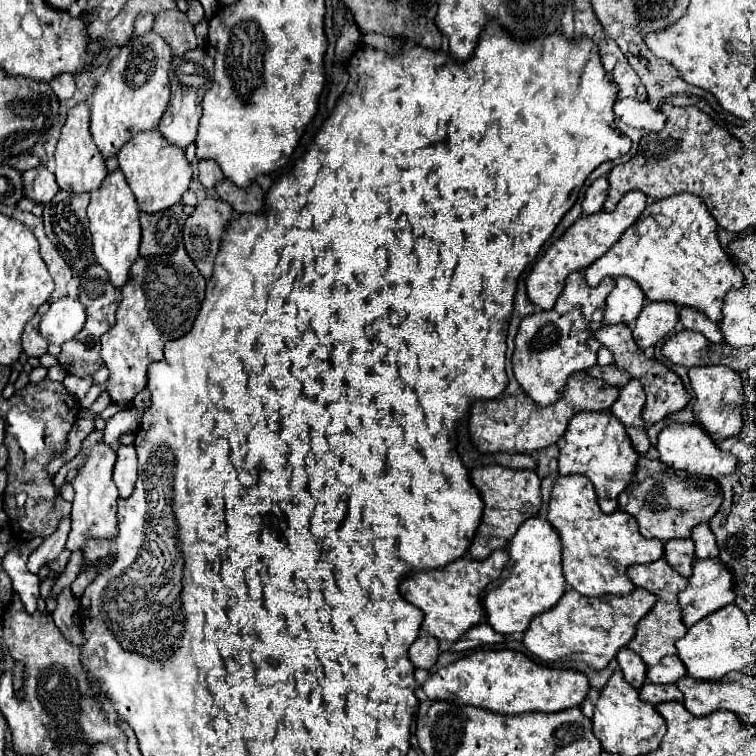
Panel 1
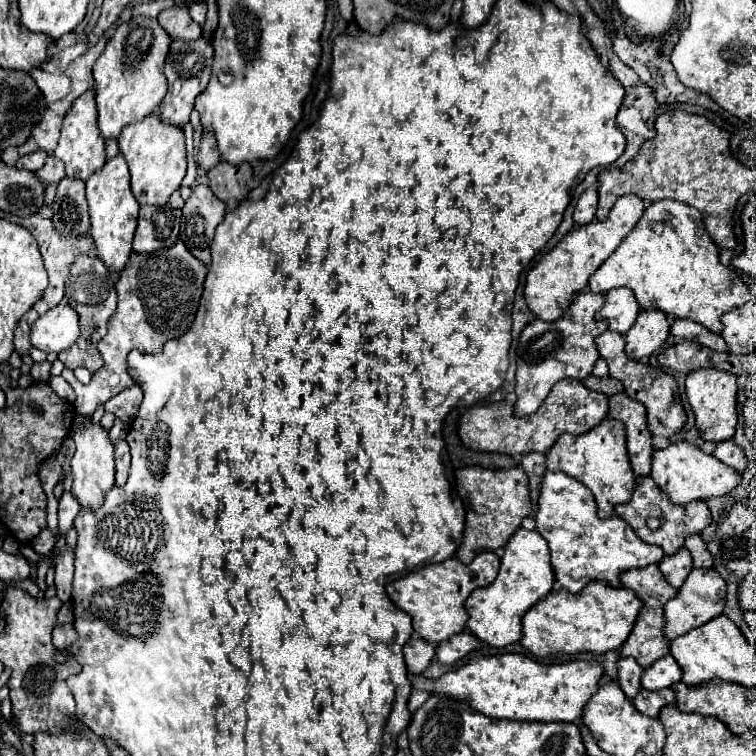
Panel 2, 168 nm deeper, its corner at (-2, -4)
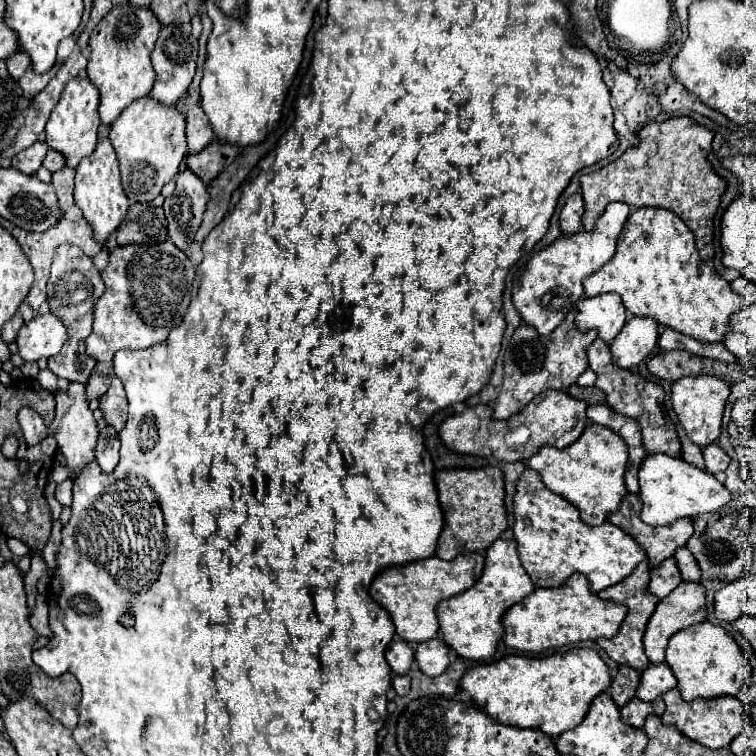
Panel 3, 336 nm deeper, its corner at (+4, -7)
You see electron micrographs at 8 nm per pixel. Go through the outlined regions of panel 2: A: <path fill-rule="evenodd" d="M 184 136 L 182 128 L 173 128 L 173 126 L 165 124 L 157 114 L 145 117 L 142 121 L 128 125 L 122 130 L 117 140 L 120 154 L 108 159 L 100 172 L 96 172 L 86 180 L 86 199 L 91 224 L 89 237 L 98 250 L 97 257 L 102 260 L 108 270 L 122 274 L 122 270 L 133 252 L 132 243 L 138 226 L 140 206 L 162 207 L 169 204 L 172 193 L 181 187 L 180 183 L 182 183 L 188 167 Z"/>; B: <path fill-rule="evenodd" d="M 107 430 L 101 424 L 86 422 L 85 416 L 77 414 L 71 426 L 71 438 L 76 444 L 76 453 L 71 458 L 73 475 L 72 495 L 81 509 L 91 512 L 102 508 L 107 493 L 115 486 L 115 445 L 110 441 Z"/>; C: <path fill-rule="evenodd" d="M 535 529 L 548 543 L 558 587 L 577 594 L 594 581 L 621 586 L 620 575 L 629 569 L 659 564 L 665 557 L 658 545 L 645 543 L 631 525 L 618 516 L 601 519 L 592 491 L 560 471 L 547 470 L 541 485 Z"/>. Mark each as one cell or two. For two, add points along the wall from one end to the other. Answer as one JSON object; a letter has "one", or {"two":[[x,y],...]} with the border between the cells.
{"A":{"two":[[120,154],[123,156],[128,167],[131,193],[140,205]]},"B":"one","C":"one"}

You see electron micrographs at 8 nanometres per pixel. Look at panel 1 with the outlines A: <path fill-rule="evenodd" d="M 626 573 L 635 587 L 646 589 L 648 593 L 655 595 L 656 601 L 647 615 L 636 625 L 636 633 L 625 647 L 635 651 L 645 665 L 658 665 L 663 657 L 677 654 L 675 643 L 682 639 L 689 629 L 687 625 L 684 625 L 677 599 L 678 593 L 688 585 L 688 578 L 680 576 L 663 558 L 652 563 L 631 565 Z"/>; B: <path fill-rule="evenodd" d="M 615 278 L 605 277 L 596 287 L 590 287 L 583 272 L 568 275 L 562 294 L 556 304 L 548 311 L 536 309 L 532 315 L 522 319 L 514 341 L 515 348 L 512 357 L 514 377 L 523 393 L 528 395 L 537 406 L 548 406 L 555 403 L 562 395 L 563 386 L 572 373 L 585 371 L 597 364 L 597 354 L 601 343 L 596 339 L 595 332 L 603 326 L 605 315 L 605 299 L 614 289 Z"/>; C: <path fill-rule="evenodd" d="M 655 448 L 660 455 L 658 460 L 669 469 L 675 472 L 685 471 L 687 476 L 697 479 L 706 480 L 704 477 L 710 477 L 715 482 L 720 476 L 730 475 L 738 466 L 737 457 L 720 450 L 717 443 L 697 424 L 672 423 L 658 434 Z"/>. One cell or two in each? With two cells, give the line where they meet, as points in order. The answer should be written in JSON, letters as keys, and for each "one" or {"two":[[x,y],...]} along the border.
{"A":"one","B":"one","C":"one"}

